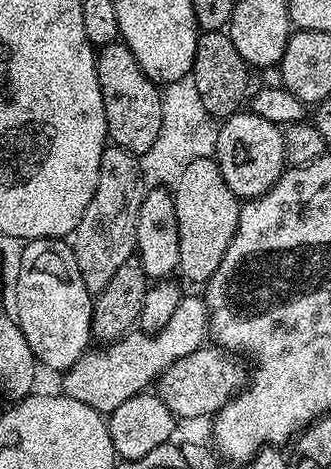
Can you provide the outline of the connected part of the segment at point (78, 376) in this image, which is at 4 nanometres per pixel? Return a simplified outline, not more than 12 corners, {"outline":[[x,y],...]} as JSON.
{"outline":[[201,294],[164,329],[87,349],[61,390],[109,413],[207,342]]}

